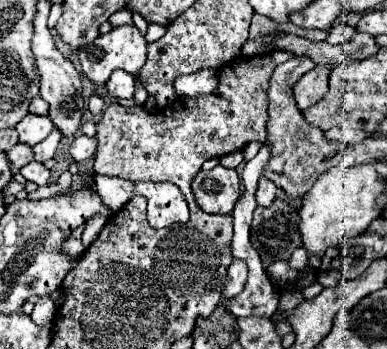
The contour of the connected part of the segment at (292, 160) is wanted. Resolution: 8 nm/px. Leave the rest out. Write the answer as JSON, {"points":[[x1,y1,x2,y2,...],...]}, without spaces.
{"points":[[293,56,285,64,277,66,271,80,269,80,269,140,273,148,273,160,265,168,265,174,275,182,275,186,281,186,289,196,303,196,311,190,315,180,331,166,341,162,341,144,329,142,319,128,313,124,309,126,303,120,303,112,299,112,295,98,293,98,293,86,295,82,309,70,315,68,315,62,309,56]]}

